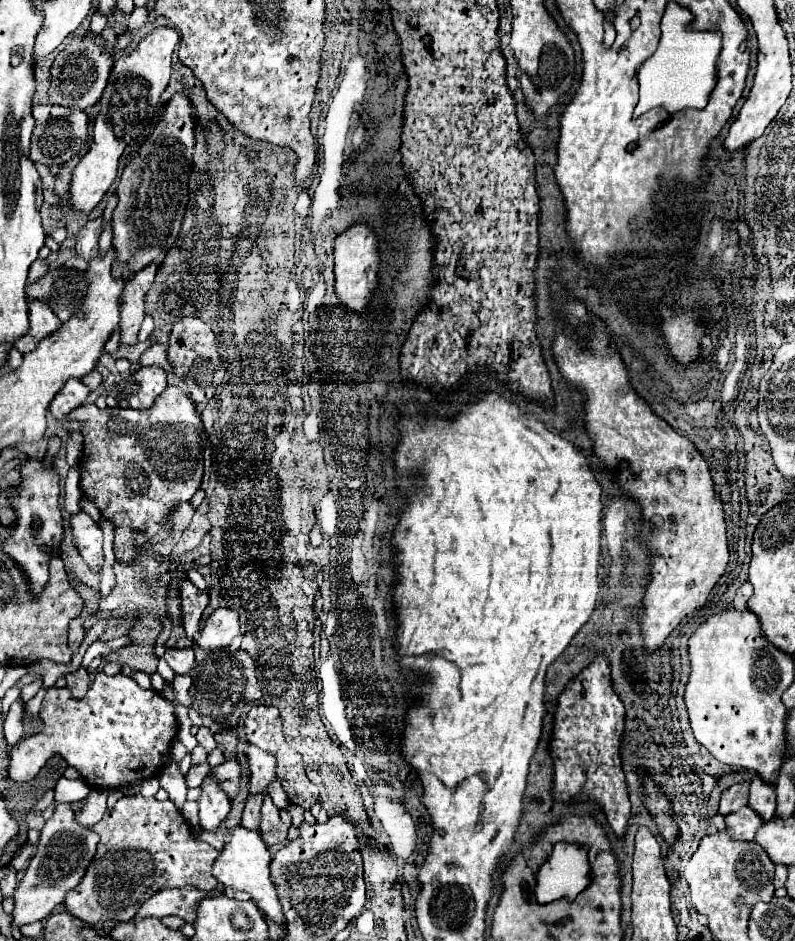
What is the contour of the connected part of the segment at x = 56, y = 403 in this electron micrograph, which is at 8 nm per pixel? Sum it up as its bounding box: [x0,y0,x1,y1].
[51,379,91,429]

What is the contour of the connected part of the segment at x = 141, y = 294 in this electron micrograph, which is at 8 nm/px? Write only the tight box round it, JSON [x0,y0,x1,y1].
[121,263,157,345]

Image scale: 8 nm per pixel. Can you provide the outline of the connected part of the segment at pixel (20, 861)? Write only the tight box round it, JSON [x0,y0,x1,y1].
[9,843,33,873]

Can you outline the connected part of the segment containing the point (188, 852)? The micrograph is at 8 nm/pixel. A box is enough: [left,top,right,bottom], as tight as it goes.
[65,797,219,925]

